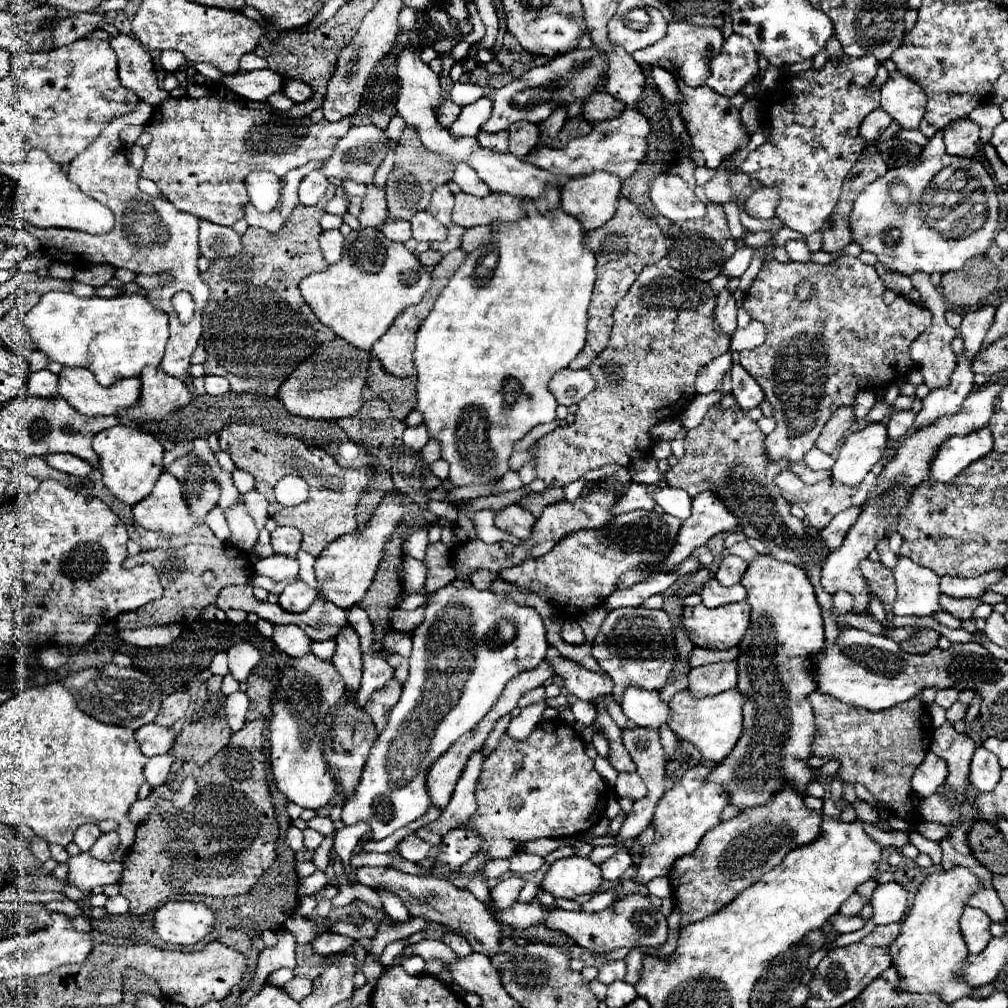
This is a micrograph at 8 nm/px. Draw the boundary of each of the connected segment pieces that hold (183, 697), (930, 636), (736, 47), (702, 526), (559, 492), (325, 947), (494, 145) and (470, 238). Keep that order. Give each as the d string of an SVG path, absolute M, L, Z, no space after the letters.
M174 692L174 694L166 696L166 700L162 702L162 708L160 708L160 714L156 716L156 724L172 726L176 720L180 720L184 716L188 704L190 704L188 692Z
M920 628L914 632L914 636L910 640L900 642L900 648L902 648L902 652L908 652L908 654L924 654L936 646L938 638L940 638L940 634L936 630Z
M732 34L724 42L722 52L712 58L710 70L712 70L712 76L708 78L706 86L710 86L716 94L732 97L758 74L758 54L752 50L752 44L748 42L748 38L740 38L738 34Z
M702 492L692 500L692 516L682 522L676 546L668 554L662 570L674 568L684 562L694 548L706 544L714 534L732 532L738 518L728 510L724 500L714 492Z
M546 488L542 492L530 492L528 496L520 498L520 506L530 510L536 518L542 514L542 510L554 502L562 502L564 500L564 490L562 488Z
M324 932L322 936L316 938L314 952L326 956L330 952L346 952L350 946L352 946L352 938L340 936L340 934L332 934L332 932Z
M484 130L478 132L478 140L482 146L494 150L494 152L508 152L508 132L496 132L496 134L484 134Z
M474 226L474 228L468 228L462 236L462 242L460 242L460 250L464 250L466 254L470 254L472 250L476 250L486 238L490 236L490 226Z

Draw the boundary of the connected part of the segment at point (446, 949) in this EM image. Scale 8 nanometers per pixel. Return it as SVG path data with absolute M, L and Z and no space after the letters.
M426 938L426 940L420 940L420 942L416 942L416 944L406 946L406 948L402 950L402 954L398 954L398 958L396 958L390 966L384 966L384 968L382 968L382 974L384 974L388 968L392 968L392 966L400 966L402 960L408 958L408 956L422 956L424 960L438 958L438 960L442 960L442 962L454 962L454 960L456 960L456 954L452 952L450 946L442 944L440 940L430 940L430 938Z

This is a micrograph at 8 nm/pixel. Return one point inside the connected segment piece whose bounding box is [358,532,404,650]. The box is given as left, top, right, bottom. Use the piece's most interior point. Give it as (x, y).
(381, 598)

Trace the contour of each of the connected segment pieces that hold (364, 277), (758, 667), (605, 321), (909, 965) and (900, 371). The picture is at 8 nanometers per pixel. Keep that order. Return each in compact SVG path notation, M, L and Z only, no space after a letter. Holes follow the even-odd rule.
M368 228L352 230L346 236L342 260L328 266L324 272L306 276L300 282L300 292L318 320L332 328L336 336L360 350L370 350L404 308L422 300L428 284L430 272L420 266L414 252L406 250L400 242L384 238L378 228Z
M758 554L752 564L748 566L748 570L744 572L742 576L742 584L744 588L748 590L748 602L752 606L752 620L750 620L750 628L748 632L744 634L742 642L740 642L740 656L738 656L738 690L744 692L744 696L748 698L748 702L744 704L744 730L742 730L742 736L736 744L736 748L730 752L728 758L724 758L724 762L720 762L718 766L714 766L712 774L708 778L712 778L712 782L720 782L724 786L728 786L728 794L732 794L732 804L738 806L738 808L752 808L752 806L758 806L758 804L764 804L768 802L768 798L774 794L774 788L778 788L782 782L790 782L798 792L804 792L806 784L810 780L814 780L814 772L812 768L808 768L804 764L806 758L810 758L810 744L812 744L812 738L814 738L814 716L812 716L812 706L806 702L806 696L810 692L816 690L816 682L814 678L810 676L812 672L812 666L810 666L810 654L816 654L824 648L824 626L823 626L823 617L820 604L816 600L816 592L814 592L814 586L812 582L808 580L806 572L798 566L792 566L788 562L780 562L776 560L772 554Z
M628 198L618 200L618 208L614 218L610 218L604 226L586 232L586 246L596 254L596 284L594 294L588 310L588 338L582 352L570 362L570 370L582 370L586 368L596 354L604 350L608 344L610 328L612 328L612 310L614 306L626 296L634 280L638 278L640 270L648 264L658 262L668 254L668 238L660 232L660 228L638 210L634 202Z
M954 866L950 870L940 870L930 874L918 888L914 896L914 904L908 916L902 922L900 938L890 946L892 964L900 970L900 990L908 992L936 992L944 998L944 1002L954 1002L964 998L977 988L973 988L962 979L966 966L966 942L960 932L960 916L968 898L976 894L980 888L980 878L964 868Z
M840 256L836 262L826 266L812 262L764 262L754 284L746 292L744 310L750 318L760 320L766 326L766 342L754 350L740 352L740 364L756 378L766 394L766 400L774 408L776 430L764 440L770 462L804 462L804 456L814 448L816 438L838 406L854 404L858 390L892 386L900 378L908 376L912 368L908 358L910 342L928 328L932 314L904 296L896 296L892 304L886 304L884 292L886 288L876 268L862 264L856 256ZM800 280L810 280L814 284L814 296L808 302L800 302L796 298L796 284Z

